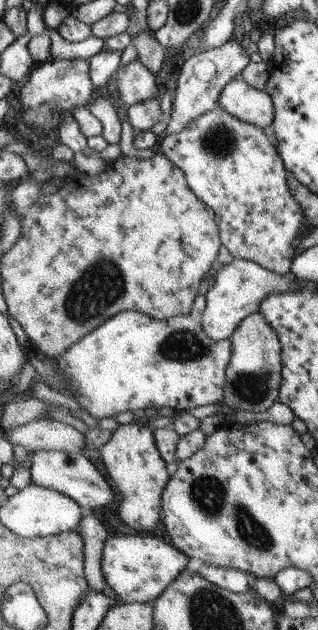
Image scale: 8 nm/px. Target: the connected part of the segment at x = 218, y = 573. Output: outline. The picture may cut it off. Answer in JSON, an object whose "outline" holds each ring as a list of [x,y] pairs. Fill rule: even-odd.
{"outline":[[[203,563],[197,573],[212,584],[232,593],[245,593],[252,589],[253,581],[249,574],[237,568],[226,568]]]}

